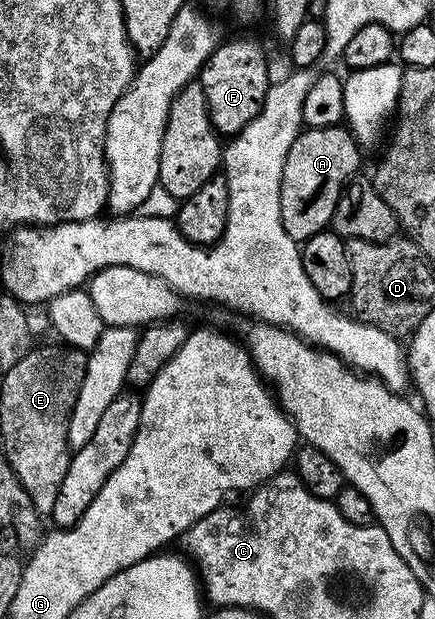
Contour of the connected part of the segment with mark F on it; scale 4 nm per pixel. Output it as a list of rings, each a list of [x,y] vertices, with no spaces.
[[[230,39],[219,42],[208,61],[202,66],[196,80],[204,89],[204,101],[215,131],[222,137],[238,135],[252,117],[260,113],[264,97],[272,82],[266,51],[258,39]]]

